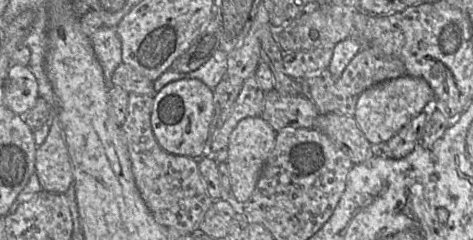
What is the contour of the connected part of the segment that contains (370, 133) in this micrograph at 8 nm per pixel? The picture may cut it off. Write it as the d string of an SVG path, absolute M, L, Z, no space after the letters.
M404 75L366 89L357 101L354 118L370 144L378 146L387 142L423 110L432 108L434 100L434 91L423 78Z

